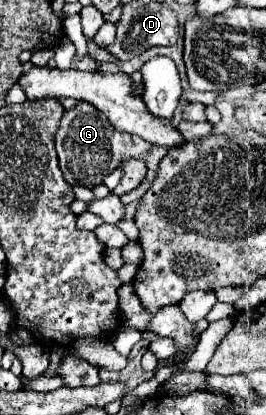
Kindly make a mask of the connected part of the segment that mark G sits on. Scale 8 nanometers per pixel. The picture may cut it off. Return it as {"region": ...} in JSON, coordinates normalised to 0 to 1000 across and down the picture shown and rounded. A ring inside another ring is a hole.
{"region":[[[289,246],[282,260],[267,260],[237,275],[229,304],[222,304],[214,328],[207,328],[207,357],[214,357],[222,405],[229,405],[244,434],[267,448],[297,443],[297,448],[320,448],[320,453],[350,453],[350,448],[380,443],[387,429],[402,419],[417,419],[447,400],[455,386],[492,381],[492,376],[538,381],[553,395],[575,395],[575,400],[560,400],[560,414],[553,414],[538,439],[492,463],[451,475],[466,494],[538,475],[568,446],[568,434],[583,429],[583,410],[590,410],[605,381],[628,371],[628,357],[575,352],[523,328],[500,328],[500,323],[477,323],[477,318],[455,318],[455,313],[425,308],[410,299],[410,289],[395,284],[395,275],[372,270],[365,260],[350,260],[327,246]]]}

